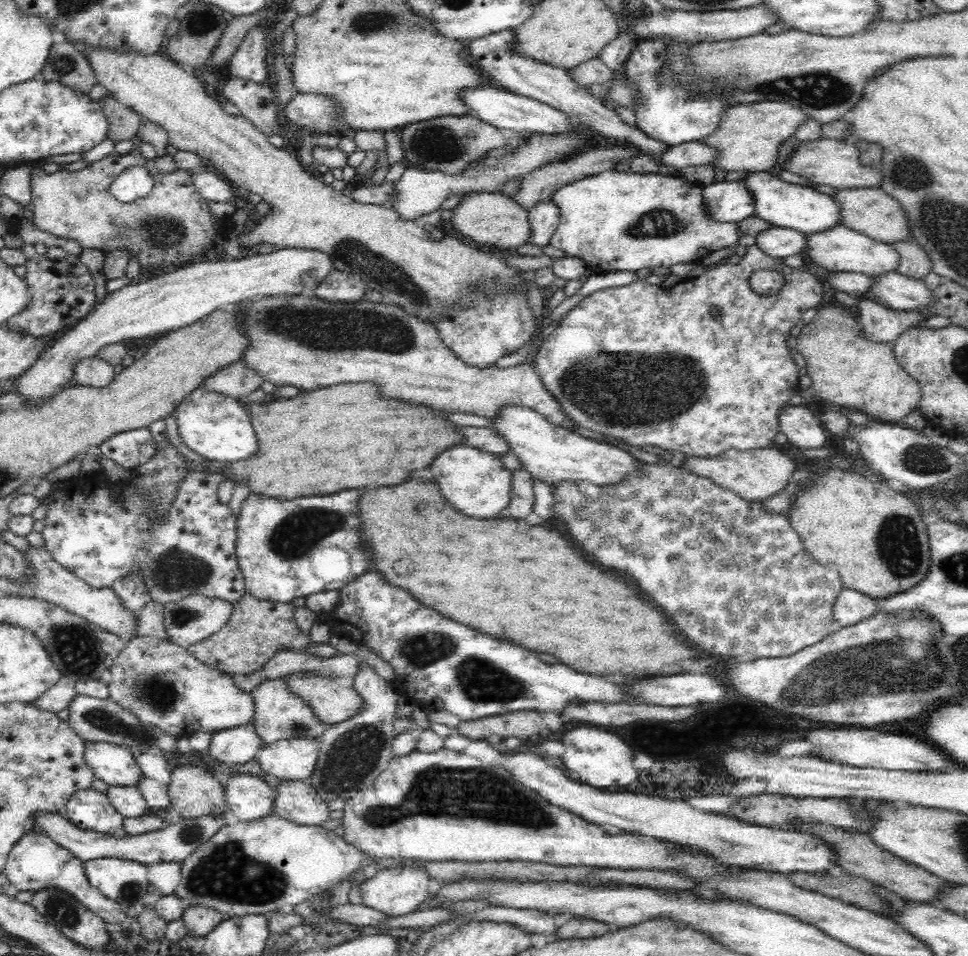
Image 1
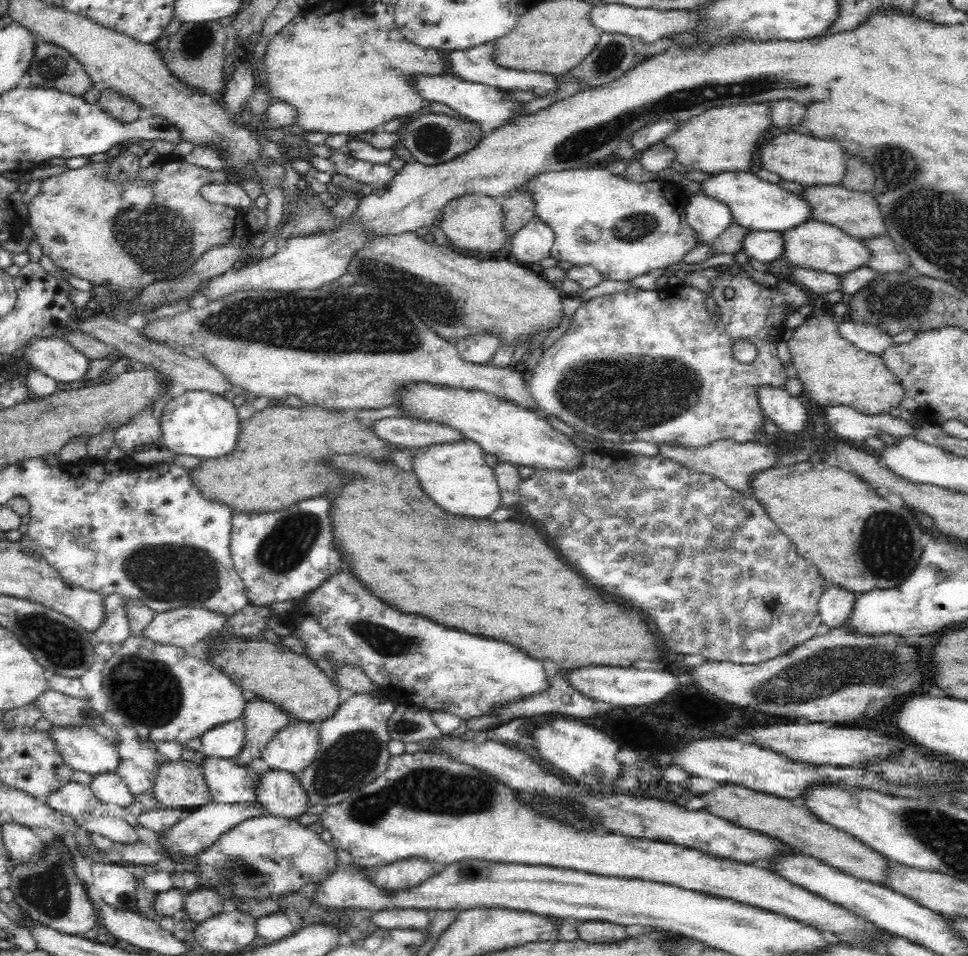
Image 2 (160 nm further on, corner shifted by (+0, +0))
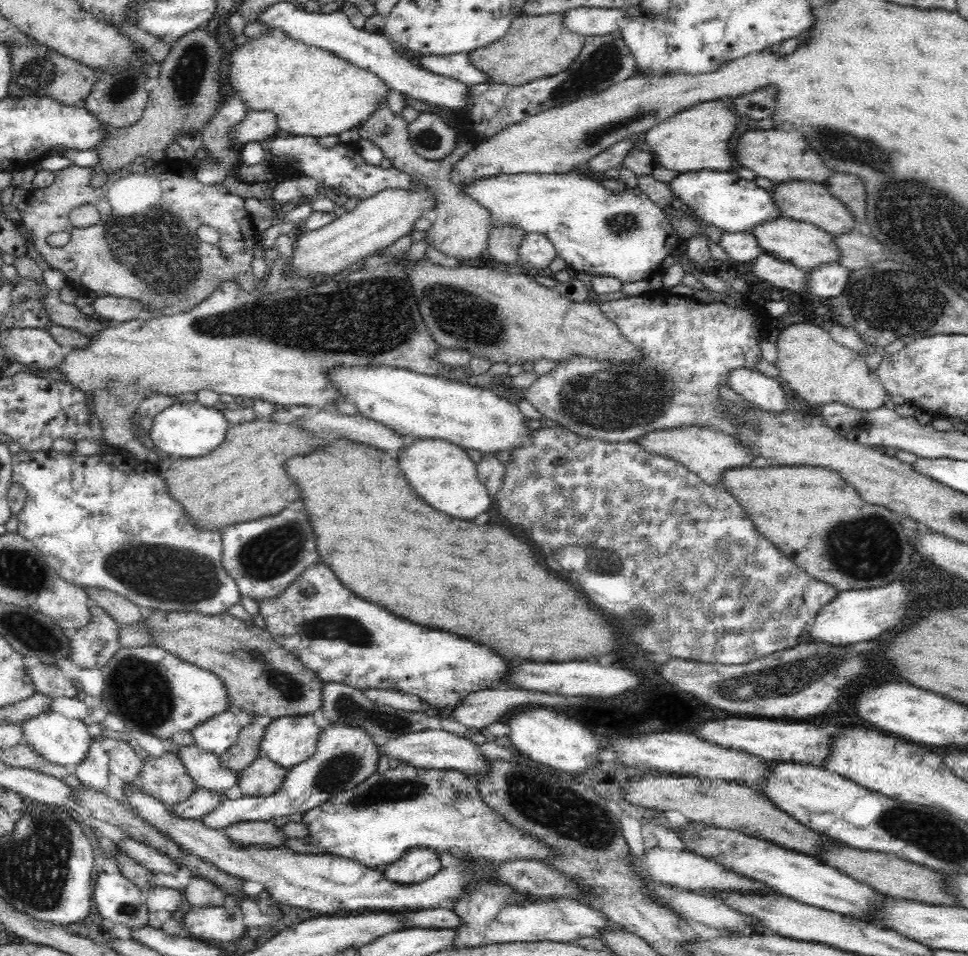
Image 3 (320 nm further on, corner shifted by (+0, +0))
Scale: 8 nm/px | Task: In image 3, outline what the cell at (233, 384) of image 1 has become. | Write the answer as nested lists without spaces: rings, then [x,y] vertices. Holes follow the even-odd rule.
[[[58,291],[42,294],[42,307],[46,309],[48,318],[58,326],[75,328],[88,336],[94,336],[96,332],[106,328],[108,323],[96,317],[87,317],[80,309],[73,305],[67,305],[60,301]]]

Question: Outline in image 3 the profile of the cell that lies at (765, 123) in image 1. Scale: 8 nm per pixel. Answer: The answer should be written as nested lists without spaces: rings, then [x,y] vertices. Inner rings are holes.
[[[724,100],[701,103],[678,112],[678,115],[672,116],[665,123],[658,124],[657,127],[650,128],[650,131],[639,138],[649,146],[648,152],[655,161],[655,167],[660,165],[660,167],[676,173],[706,171],[707,169],[714,172],[729,172],[732,171],[732,162],[735,160],[732,158],[730,142],[732,142],[732,134],[734,134],[736,126],[738,126],[738,118],[734,114],[736,114],[736,110],[726,108]]]

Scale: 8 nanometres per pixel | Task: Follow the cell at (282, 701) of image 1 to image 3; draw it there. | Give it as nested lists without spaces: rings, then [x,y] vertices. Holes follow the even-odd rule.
[[[254,722],[250,726],[242,727],[237,736],[237,741],[226,752],[222,752],[218,756],[221,764],[233,773],[243,771],[258,757],[257,752],[264,731],[264,726],[258,724],[258,722]]]

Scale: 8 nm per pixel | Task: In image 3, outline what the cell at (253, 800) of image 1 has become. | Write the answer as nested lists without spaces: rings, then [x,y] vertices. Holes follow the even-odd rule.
[[[180,743],[176,755],[180,757],[197,788],[205,788],[207,791],[214,791],[216,795],[224,795],[224,792],[237,782],[239,773],[226,769],[218,755],[203,751],[195,746],[195,743]]]

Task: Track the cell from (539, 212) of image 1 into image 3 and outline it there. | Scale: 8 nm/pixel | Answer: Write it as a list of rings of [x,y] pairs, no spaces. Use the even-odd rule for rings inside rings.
[[[525,234],[519,247],[518,264],[545,269],[556,258],[557,252],[550,240],[542,234]]]

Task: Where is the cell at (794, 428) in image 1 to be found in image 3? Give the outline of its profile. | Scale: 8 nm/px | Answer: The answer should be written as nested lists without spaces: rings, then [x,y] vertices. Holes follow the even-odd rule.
[[[738,368],[729,373],[729,385],[763,411],[778,415],[786,410],[786,396],[779,378],[769,378],[754,368]]]

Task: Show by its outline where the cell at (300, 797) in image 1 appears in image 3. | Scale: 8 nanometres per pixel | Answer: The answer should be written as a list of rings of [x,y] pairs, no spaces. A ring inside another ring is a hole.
[[[258,756],[237,775],[237,783],[244,796],[266,796],[278,790],[286,772],[270,759]]]

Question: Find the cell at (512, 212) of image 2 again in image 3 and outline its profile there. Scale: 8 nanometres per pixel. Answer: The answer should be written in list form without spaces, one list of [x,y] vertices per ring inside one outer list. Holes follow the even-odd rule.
[[[491,228],[486,250],[498,264],[516,265],[524,236],[517,228]]]

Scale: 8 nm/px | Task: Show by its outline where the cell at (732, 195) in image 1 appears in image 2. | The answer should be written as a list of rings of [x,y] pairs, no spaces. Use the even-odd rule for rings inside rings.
[[[702,193],[689,195],[682,207],[686,222],[700,238],[701,245],[712,245],[732,223],[728,206]]]

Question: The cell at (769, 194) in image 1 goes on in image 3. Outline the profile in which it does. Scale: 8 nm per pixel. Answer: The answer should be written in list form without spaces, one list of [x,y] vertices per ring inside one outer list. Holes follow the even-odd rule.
[[[695,171],[678,173],[678,176],[668,182],[673,198],[688,206],[688,215],[698,221],[704,221],[709,226],[719,228],[724,233],[749,232],[753,227],[781,216],[772,193],[758,187],[753,180],[745,180],[732,171],[714,172]],[[692,211],[692,214],[689,212]]]

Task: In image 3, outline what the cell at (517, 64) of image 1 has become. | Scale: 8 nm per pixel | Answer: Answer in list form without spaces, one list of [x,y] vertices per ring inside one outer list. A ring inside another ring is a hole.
[[[468,52],[449,55],[422,55],[417,58],[417,64],[426,71],[436,75],[450,77],[465,85],[484,84],[488,76],[470,64]]]

